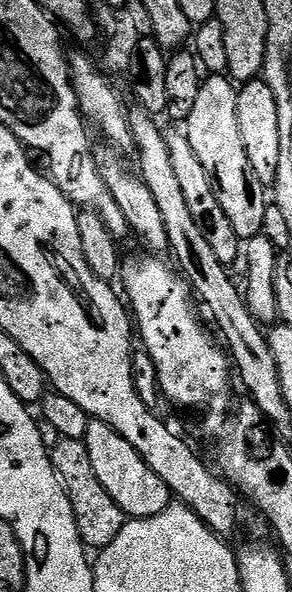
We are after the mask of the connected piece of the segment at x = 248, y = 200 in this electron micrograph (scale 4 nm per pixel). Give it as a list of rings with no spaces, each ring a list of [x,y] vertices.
[[[208,75],[201,86],[201,94],[197,94],[193,114],[189,114],[185,122],[185,131],[189,146],[193,146],[193,154],[197,154],[201,166],[205,166],[205,174],[209,174],[213,194],[217,194],[217,202],[221,202],[221,210],[225,210],[240,241],[246,242],[262,233],[269,192],[261,178],[253,174],[253,166],[249,166],[249,158],[245,155],[241,130],[237,130],[238,97],[236,85],[226,75]]]

